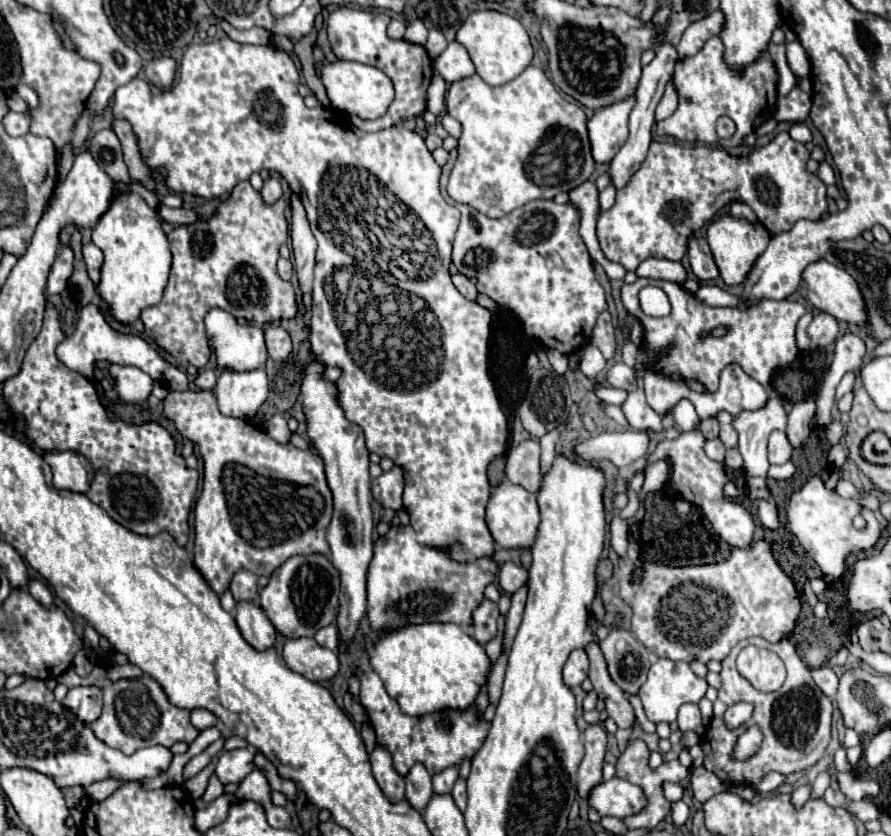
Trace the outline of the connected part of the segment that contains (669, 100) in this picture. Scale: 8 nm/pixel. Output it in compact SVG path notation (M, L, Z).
M669 81L669 83L667 83L667 89L665 89L665 95L663 95L663 99L659 101L659 105L657 105L655 119L661 121L661 119L669 117L675 109L677 109L677 91L675 91L673 83Z

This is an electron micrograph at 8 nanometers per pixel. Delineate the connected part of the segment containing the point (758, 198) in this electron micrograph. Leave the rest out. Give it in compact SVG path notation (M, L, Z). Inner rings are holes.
M779 133L769 145L753 149L749 155L729 155L725 149L695 145L685 147L669 141L653 141L649 147L647 159L641 163L637 173L631 177L625 189L617 191L615 205L601 213L597 221L599 245L609 261L621 263L627 271L635 271L637 265L649 257L681 261L687 253L689 237L707 225L713 215L733 201L747 203L759 221L773 233L785 233L793 229L799 219L819 221L827 213L827 195L825 185L819 177L807 173L809 151L803 143L797 143L789 133Z

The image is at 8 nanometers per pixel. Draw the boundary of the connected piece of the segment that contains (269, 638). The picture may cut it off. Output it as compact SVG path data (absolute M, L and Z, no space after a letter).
M237 603L237 615L235 615L237 627L243 635L243 639L255 649L255 651L267 651L275 645L277 631L271 625L271 621L265 617L263 609L255 603Z

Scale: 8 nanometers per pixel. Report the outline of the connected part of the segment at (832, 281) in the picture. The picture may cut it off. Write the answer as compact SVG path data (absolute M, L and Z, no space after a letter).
M819 259L811 265L807 265L807 269L803 271L803 281L807 287L807 299L817 309L831 313L833 317L837 317L839 321L845 321L845 323L853 323L859 327L869 325L869 315L865 309L865 299L861 295L861 289L857 285L857 281L845 269L839 269L839 267L831 265L829 261Z

